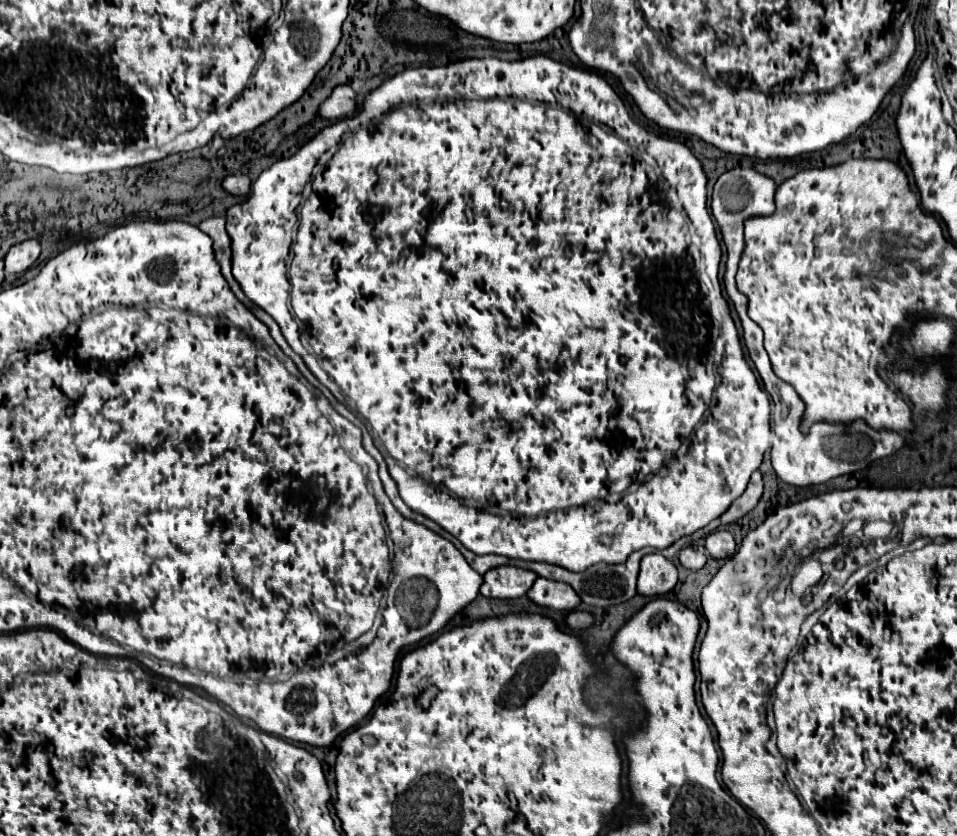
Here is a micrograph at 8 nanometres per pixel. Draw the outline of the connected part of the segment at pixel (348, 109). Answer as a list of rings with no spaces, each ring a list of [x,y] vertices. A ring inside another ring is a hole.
[[[336,86],[332,94],[320,104],[318,116],[326,120],[338,120],[350,116],[356,110],[356,92],[350,86]]]

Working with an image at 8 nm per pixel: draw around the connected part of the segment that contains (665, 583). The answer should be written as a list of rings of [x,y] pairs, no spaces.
[[[648,554],[640,562],[638,574],[638,594],[642,596],[662,596],[668,594],[678,582],[676,566],[660,554]]]

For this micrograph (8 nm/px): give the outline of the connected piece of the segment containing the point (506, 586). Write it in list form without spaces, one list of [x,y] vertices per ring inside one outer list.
[[[500,566],[488,570],[480,586],[480,594],[486,598],[520,598],[528,592],[528,588],[538,578],[534,572],[516,568],[516,566]]]

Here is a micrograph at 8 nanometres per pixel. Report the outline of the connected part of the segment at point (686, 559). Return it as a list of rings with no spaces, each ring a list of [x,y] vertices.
[[[688,546],[684,550],[680,550],[680,564],[688,570],[700,570],[704,568],[708,556],[704,552],[704,548],[694,548],[694,546]]]

